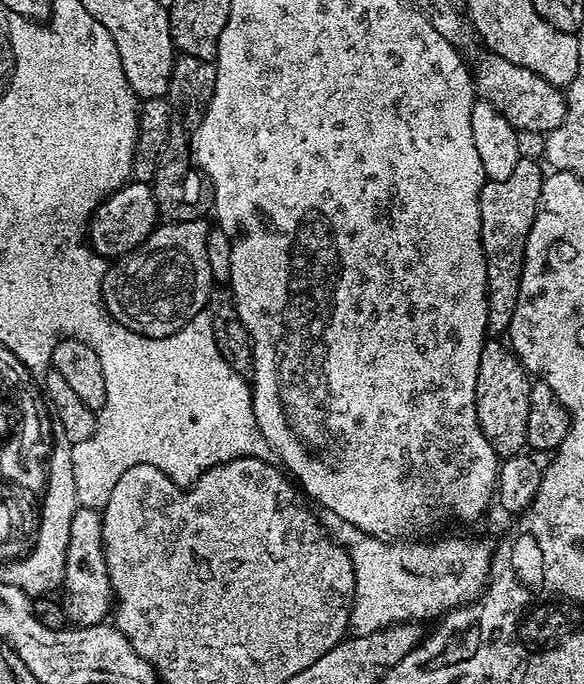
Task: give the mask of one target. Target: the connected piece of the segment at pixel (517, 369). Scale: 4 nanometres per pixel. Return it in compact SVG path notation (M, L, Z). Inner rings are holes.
M485 339L482 358L478 362L476 409L482 434L486 434L486 442L490 442L497 457L517 456L525 451L528 442L526 422L530 418L532 385L528 369L503 339Z

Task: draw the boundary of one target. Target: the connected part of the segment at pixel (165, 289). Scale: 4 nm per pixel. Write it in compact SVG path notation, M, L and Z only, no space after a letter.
M207 219L199 220L173 220L161 223L138 246L127 256L119 257L109 267L108 273L104 275L104 300L110 300L108 312L120 323L130 330L134 330L143 336L149 336L155 340L166 338L182 326L188 325L196 315L205 311L208 307L208 294L214 287L210 262L206 262L206 238L210 231Z

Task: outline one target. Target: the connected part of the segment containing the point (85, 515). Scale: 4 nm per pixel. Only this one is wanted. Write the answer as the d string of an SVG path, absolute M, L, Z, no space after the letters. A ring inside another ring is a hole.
M78 507L73 516L71 530L62 584L62 591L68 595L64 600L64 616L69 625L89 628L92 624L105 623L114 608L114 593L104 557L104 526L101 513L95 508Z

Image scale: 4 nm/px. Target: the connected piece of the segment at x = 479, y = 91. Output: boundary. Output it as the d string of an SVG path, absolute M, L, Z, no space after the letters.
M491 50L481 51L480 61L474 64L474 92L479 99L488 100L506 122L517 132L538 130L545 134L558 130L566 118L568 97L546 78L534 74L523 64L515 64Z

